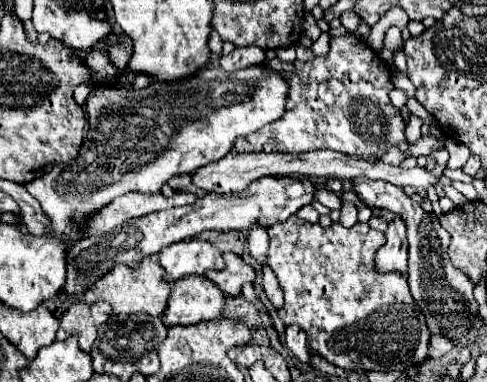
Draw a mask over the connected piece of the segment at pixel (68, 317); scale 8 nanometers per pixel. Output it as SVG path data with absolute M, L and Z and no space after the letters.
M72 303L60 319L60 327L56 333L58 341L64 341L66 337L78 333L80 335L80 349L90 351L96 329L100 323L104 323L110 317L110 303Z

